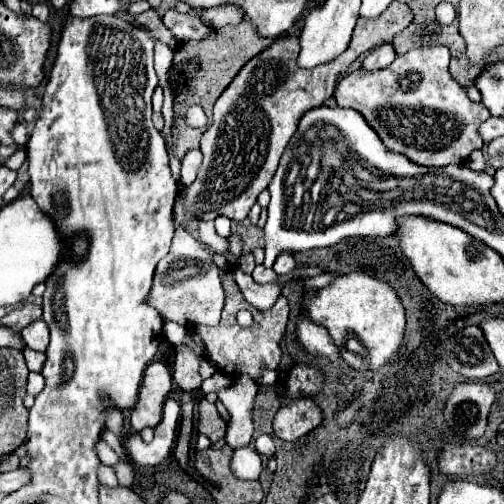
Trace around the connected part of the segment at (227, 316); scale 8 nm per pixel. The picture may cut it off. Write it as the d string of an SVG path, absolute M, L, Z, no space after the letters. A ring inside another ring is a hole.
M234 268L230 270L220 270L220 278L222 278L222 284L224 284L224 292L226 292L226 304L224 304L224 312L222 312L222 318L220 318L220 324L218 326L194 326L194 334L200 336L200 340L204 342L204 358L210 360L220 372L224 372L226 376L230 378L240 378L240 376L250 376L254 382L260 380L264 368L268 370L276 370L278 368L278 362L280 362L280 342L282 342L282 336L284 336L284 330L286 330L286 322L288 322L288 302L284 296L278 296L278 300L274 302L274 306L270 310L258 310L254 306L250 306L238 284L234 282ZM240 310L250 310L252 316L254 316L254 322L256 322L256 328L254 330L246 330L246 328L240 328L236 324L236 314Z

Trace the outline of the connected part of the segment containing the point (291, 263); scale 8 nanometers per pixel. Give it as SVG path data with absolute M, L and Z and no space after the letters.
M280 252L278 258L276 258L276 262L274 262L274 266L272 266L272 270L274 270L278 276L290 274L294 268L296 268L296 260L294 260L294 256L288 254L288 252Z

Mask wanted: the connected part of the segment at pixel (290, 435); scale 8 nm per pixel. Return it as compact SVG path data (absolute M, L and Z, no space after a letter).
M300 396L284 402L278 408L272 420L272 428L278 438L286 442L294 442L306 432L314 430L320 424L320 420L322 420L320 408L310 398Z

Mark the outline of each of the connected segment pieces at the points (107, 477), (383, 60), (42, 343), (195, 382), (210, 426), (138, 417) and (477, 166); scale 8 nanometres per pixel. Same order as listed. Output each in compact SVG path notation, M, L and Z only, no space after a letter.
M100 466L98 478L100 478L100 482L102 482L104 486L108 486L108 488L116 488L116 486L118 486L118 478L116 478L114 470L108 468L108 466Z
M382 44L382 46L374 48L366 56L366 60L362 62L362 70L364 72L372 72L376 68L386 68L386 66L390 66L394 62L394 58L396 58L396 52L394 52L392 44Z
M36 320L36 322L28 324L20 334L28 348L32 348L36 352L44 352L48 348L50 332L48 332L48 326L44 324L44 320Z
M178 346L176 348L176 360L174 360L174 382L184 390L184 392L196 392L202 386L202 376L200 376L200 356L194 354L192 348L188 346Z
M202 400L198 404L198 432L208 436L210 442L218 442L226 434L226 422L220 418L218 410L214 404Z
M152 362L146 368L142 386L140 386L140 398L136 402L136 408L132 410L132 428L136 432L142 432L144 428L154 428L160 422L164 400L168 398L172 388L172 376L162 362Z
M482 150L472 152L472 156L468 156L468 160L466 160L466 166L472 168L472 170L484 170L486 168L486 160L484 160Z

